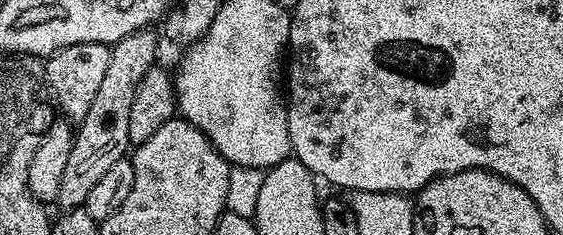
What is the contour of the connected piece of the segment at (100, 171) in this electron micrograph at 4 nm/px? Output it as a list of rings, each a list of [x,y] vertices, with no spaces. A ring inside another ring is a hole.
[[[155,30],[135,31],[122,41],[111,44],[110,65],[106,65],[106,74],[102,76],[102,86],[86,117],[75,128],[72,148],[66,157],[66,169],[62,173],[62,185],[58,185],[56,203],[61,208],[83,207],[90,189],[114,165],[114,161],[125,158],[130,151],[130,108],[134,105],[134,93],[142,77],[157,62]]]

